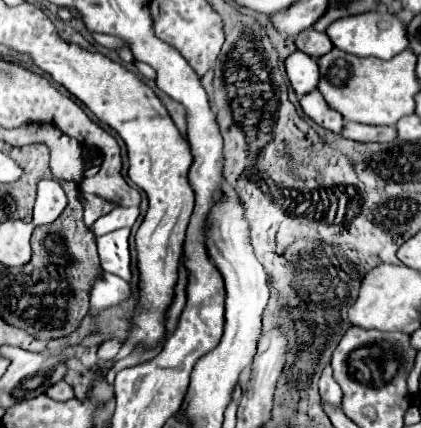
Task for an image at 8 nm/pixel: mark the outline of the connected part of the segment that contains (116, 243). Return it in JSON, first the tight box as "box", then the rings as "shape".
{"box":[96,228,132,280],"shape":[[[122,228],[118,232],[110,232],[110,234],[96,238],[96,248],[98,248],[102,270],[116,274],[124,280],[132,278],[128,236],[130,236],[130,228]]]}

